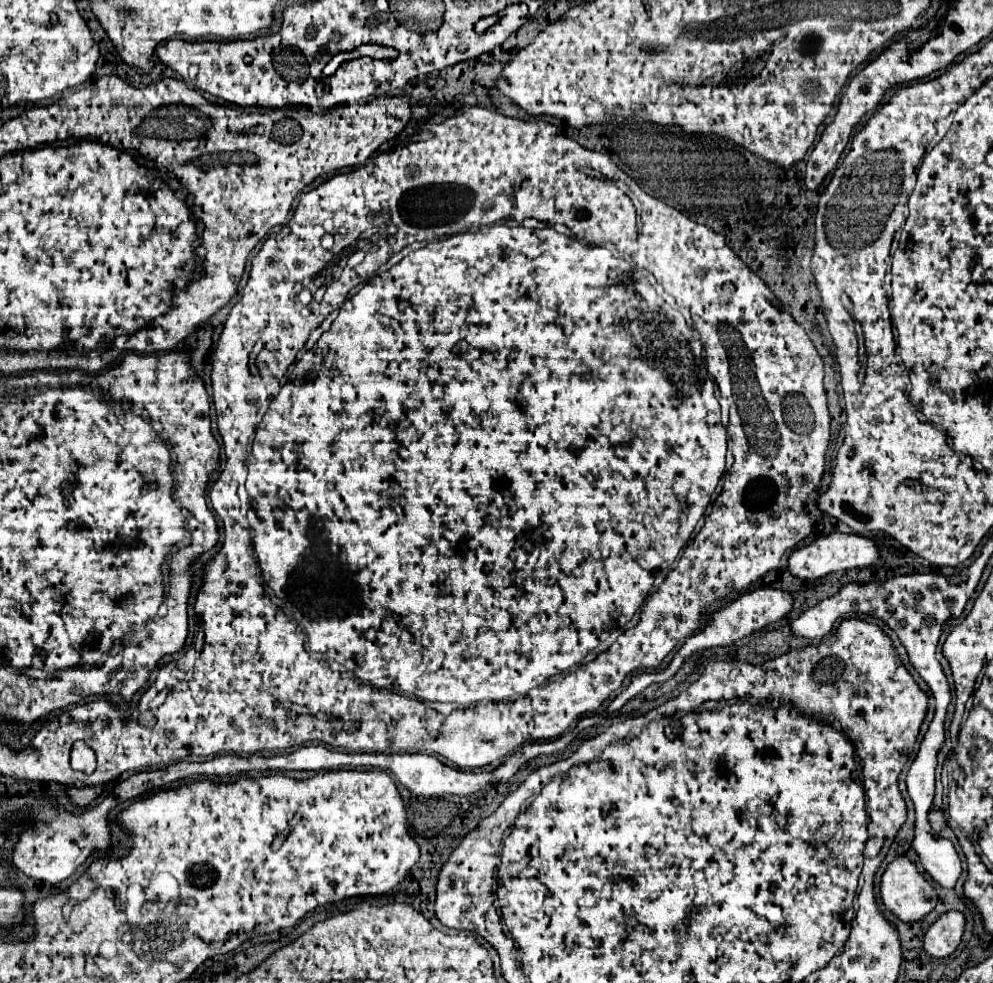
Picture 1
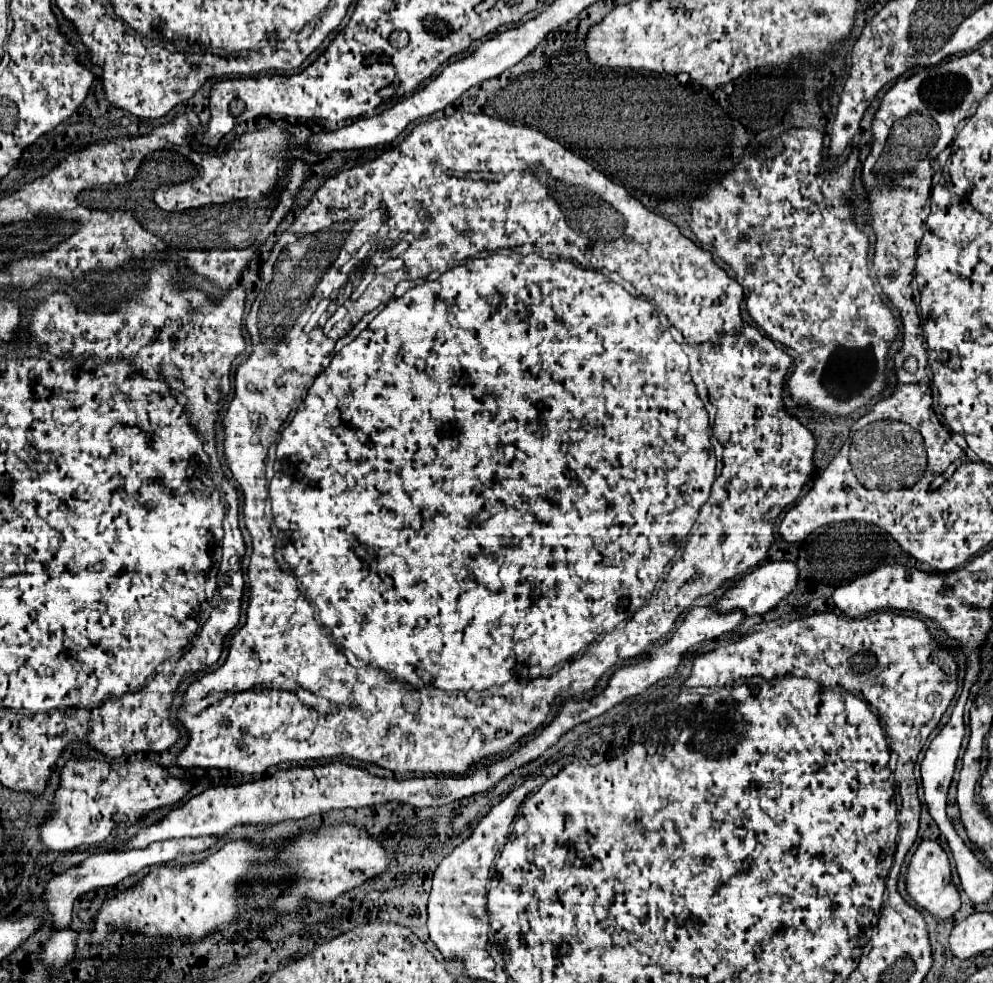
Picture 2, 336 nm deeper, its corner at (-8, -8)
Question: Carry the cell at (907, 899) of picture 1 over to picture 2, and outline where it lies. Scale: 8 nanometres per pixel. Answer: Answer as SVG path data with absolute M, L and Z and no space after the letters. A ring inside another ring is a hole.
M923 839L921 845L917 847L917 851L913 853L909 869L907 869L907 893L915 899L915 903L919 907L923 907L925 911L929 911L931 915L935 915L939 919L949 919L959 911L961 899L959 899L959 891L951 879L951 865L949 865L947 853L943 851L943 847L937 841Z

